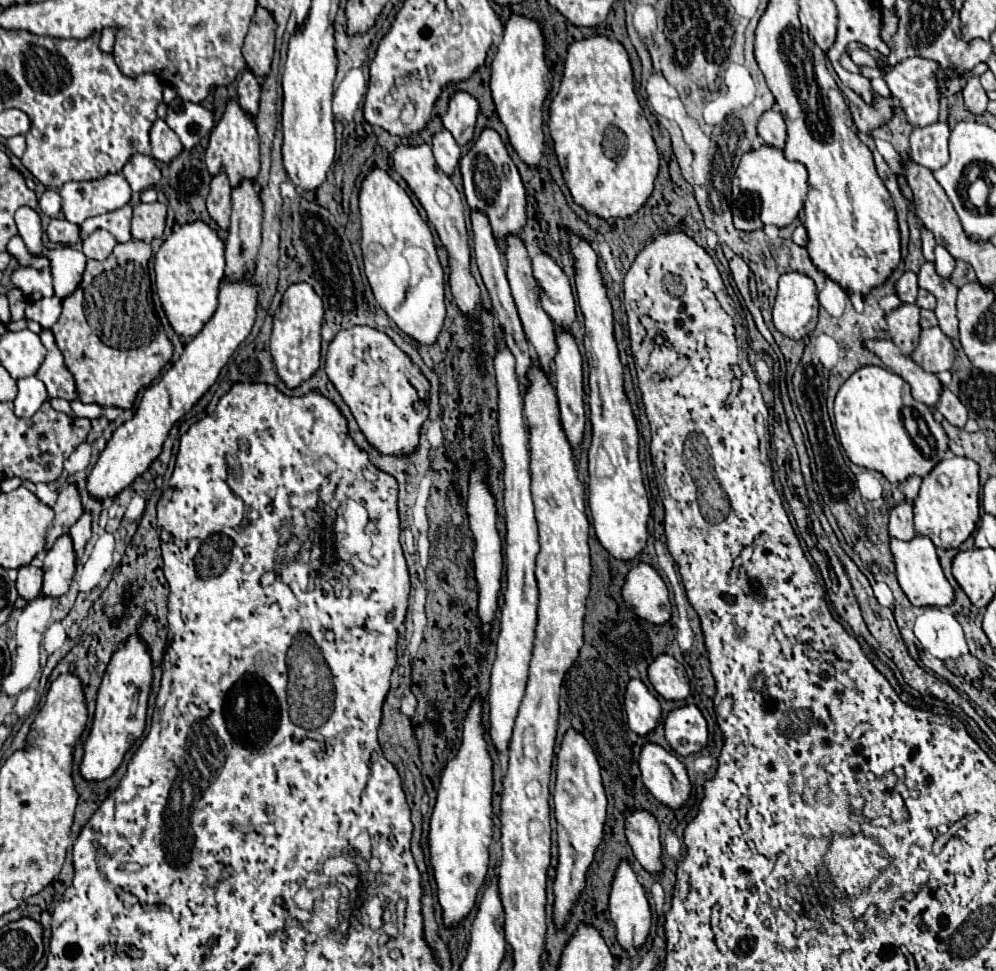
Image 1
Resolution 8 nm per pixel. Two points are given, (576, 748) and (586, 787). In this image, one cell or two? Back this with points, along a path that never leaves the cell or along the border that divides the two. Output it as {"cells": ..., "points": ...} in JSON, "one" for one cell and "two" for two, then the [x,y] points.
{"cells":"one","points":[[580,762],[583,785]]}

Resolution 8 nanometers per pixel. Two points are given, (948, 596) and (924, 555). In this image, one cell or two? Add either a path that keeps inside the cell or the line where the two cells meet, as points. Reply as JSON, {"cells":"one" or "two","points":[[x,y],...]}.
{"cells":"one","points":[[934,576]]}

